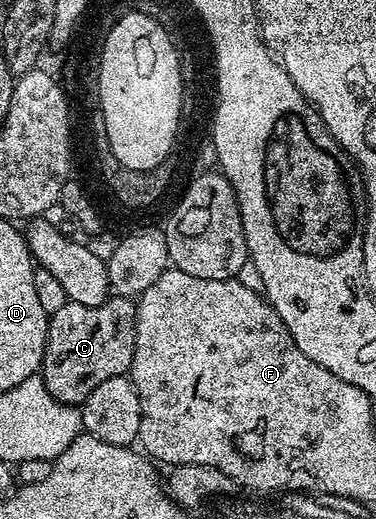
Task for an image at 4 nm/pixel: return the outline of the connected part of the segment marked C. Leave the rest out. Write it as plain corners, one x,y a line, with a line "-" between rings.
111,296
105,302
101,302
98,306
81,306
79,302
67,301
64,308
56,308
56,312
49,315
50,327
48,328
48,336
46,337
46,351
42,357
42,368
40,377
44,385
48,388
48,392
52,392
52,396
61,402
69,402
71,404
81,404
92,392
92,388
96,388
96,384
104,384
104,380
112,380
113,378
123,377
129,371
132,364
132,356
134,355
134,341
136,340
136,324
138,323
138,308
131,299
121,296

